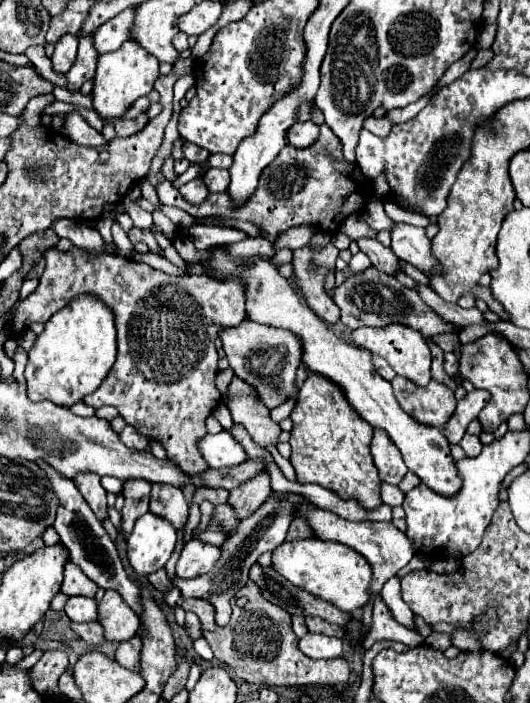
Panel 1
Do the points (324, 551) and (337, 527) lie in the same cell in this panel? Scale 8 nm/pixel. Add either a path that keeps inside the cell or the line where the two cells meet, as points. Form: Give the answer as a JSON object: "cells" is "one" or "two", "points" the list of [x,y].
{"cells":"two","points":[[314,537],[346,544],[361,554],[368,562],[372,572],[371,583],[368,587],[370,598],[367,604],[361,608]]}

